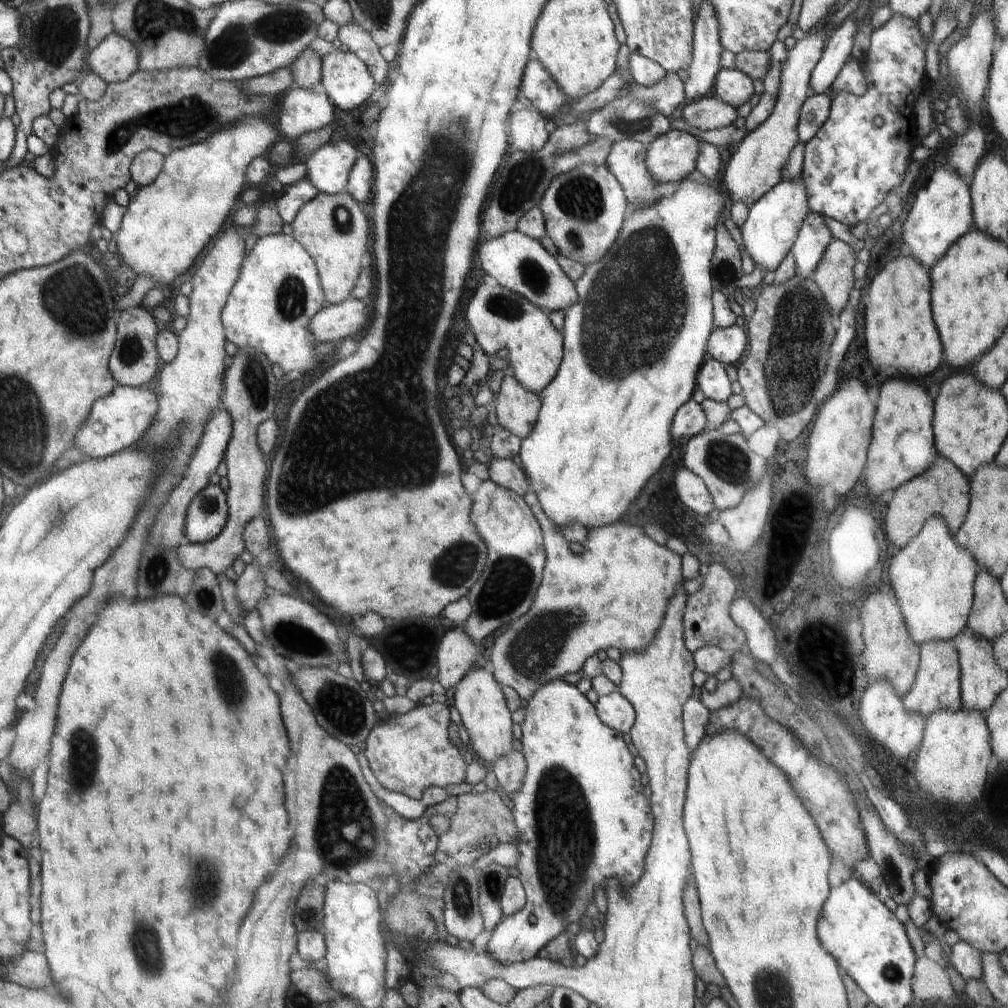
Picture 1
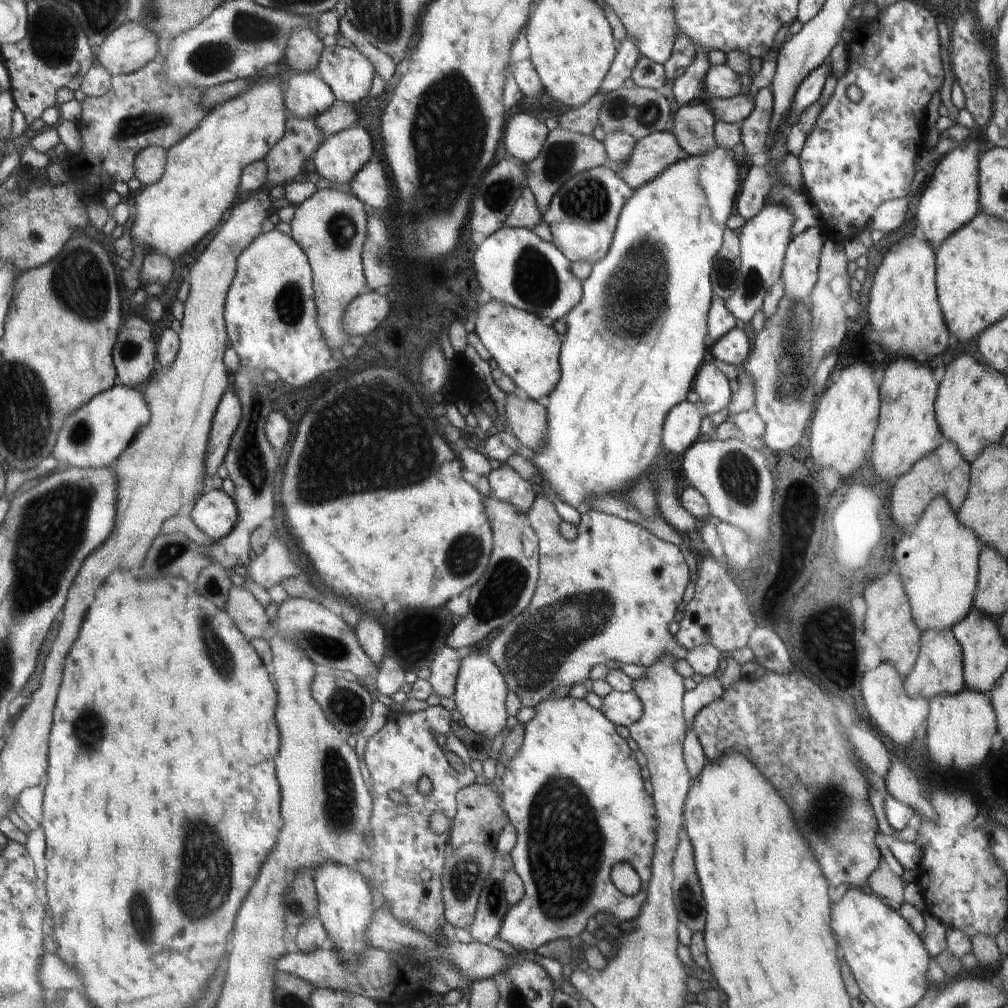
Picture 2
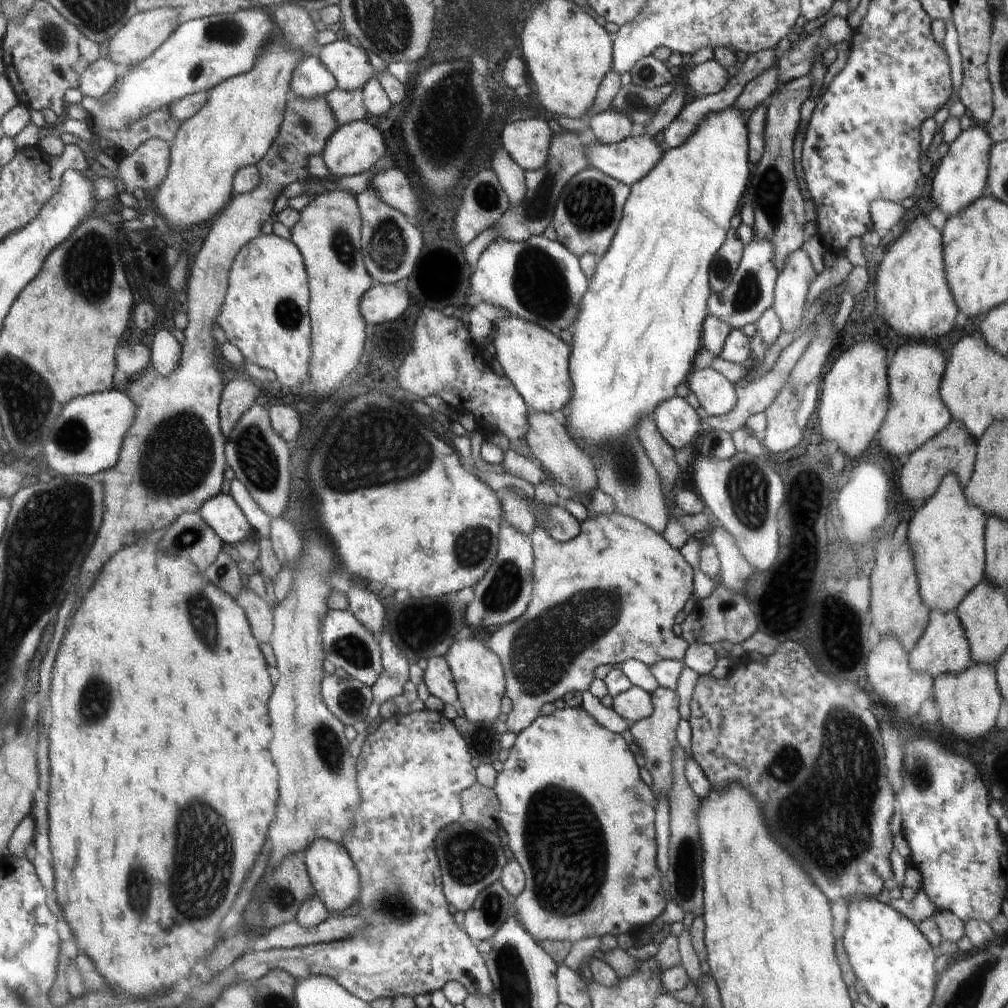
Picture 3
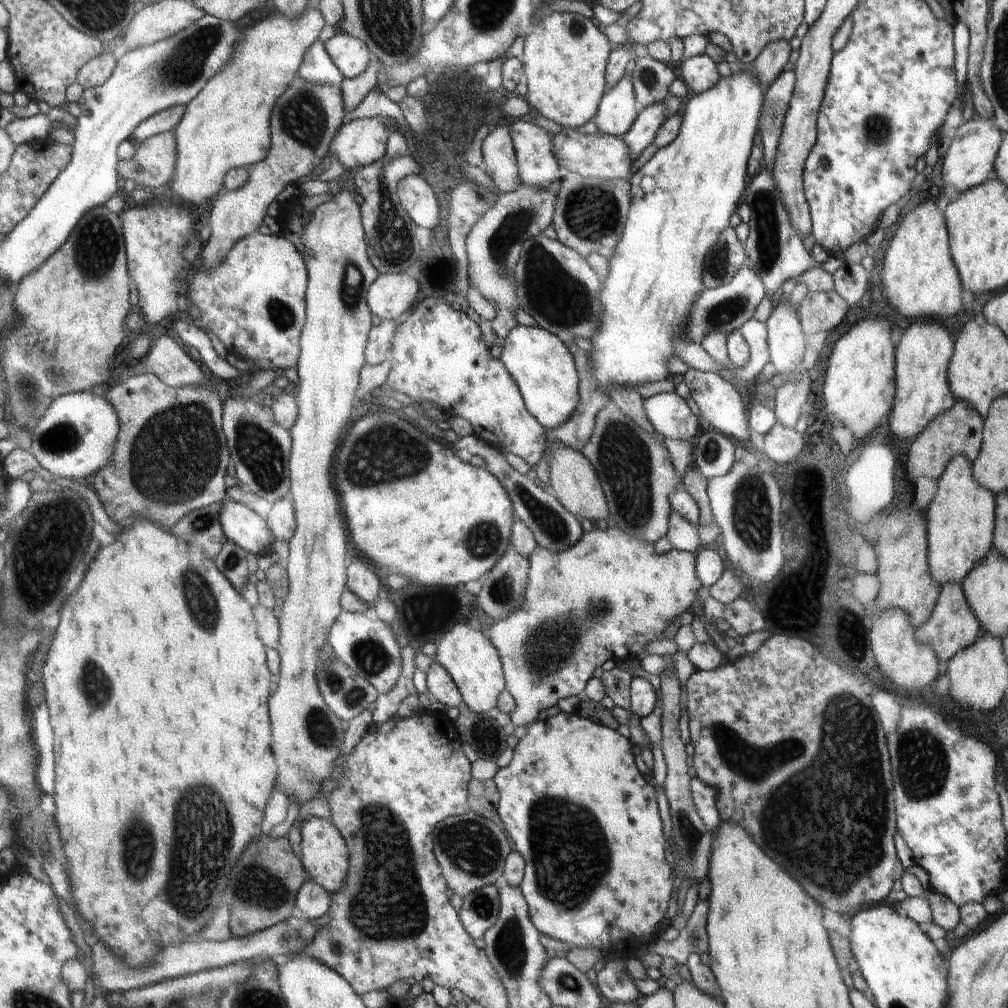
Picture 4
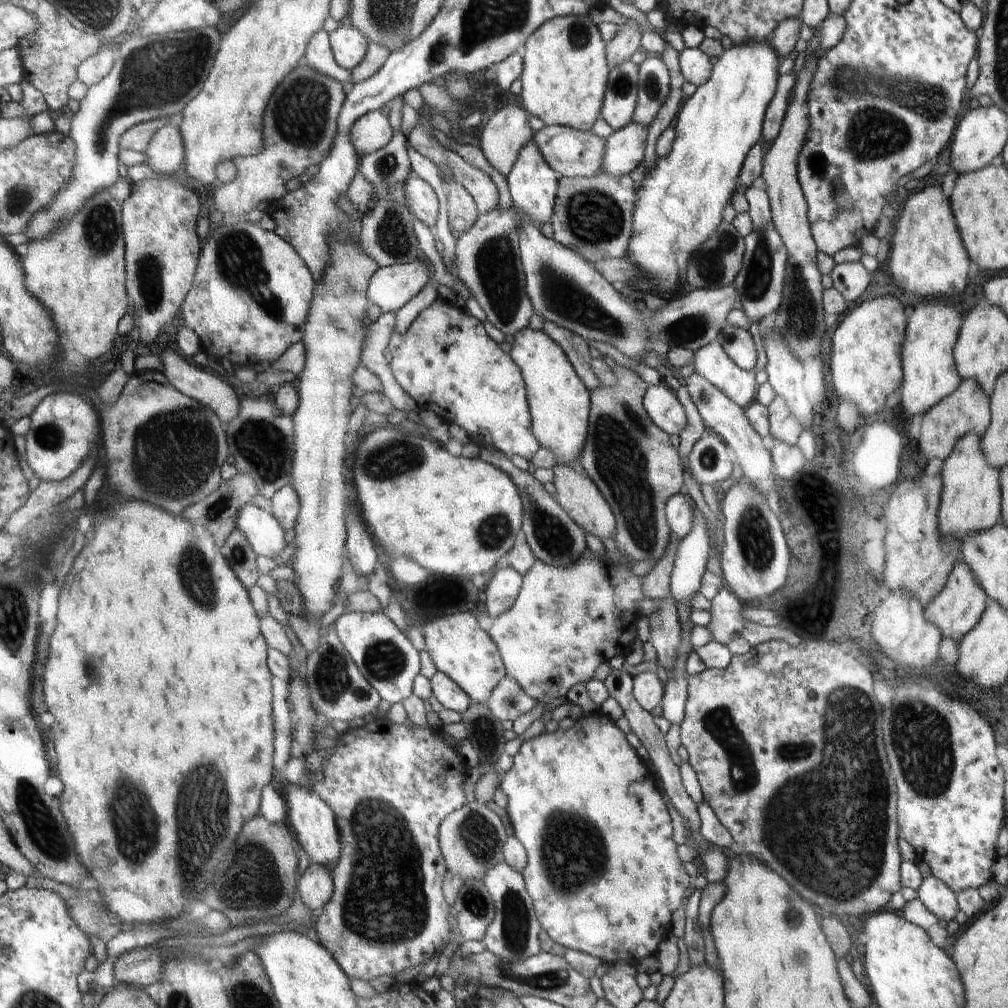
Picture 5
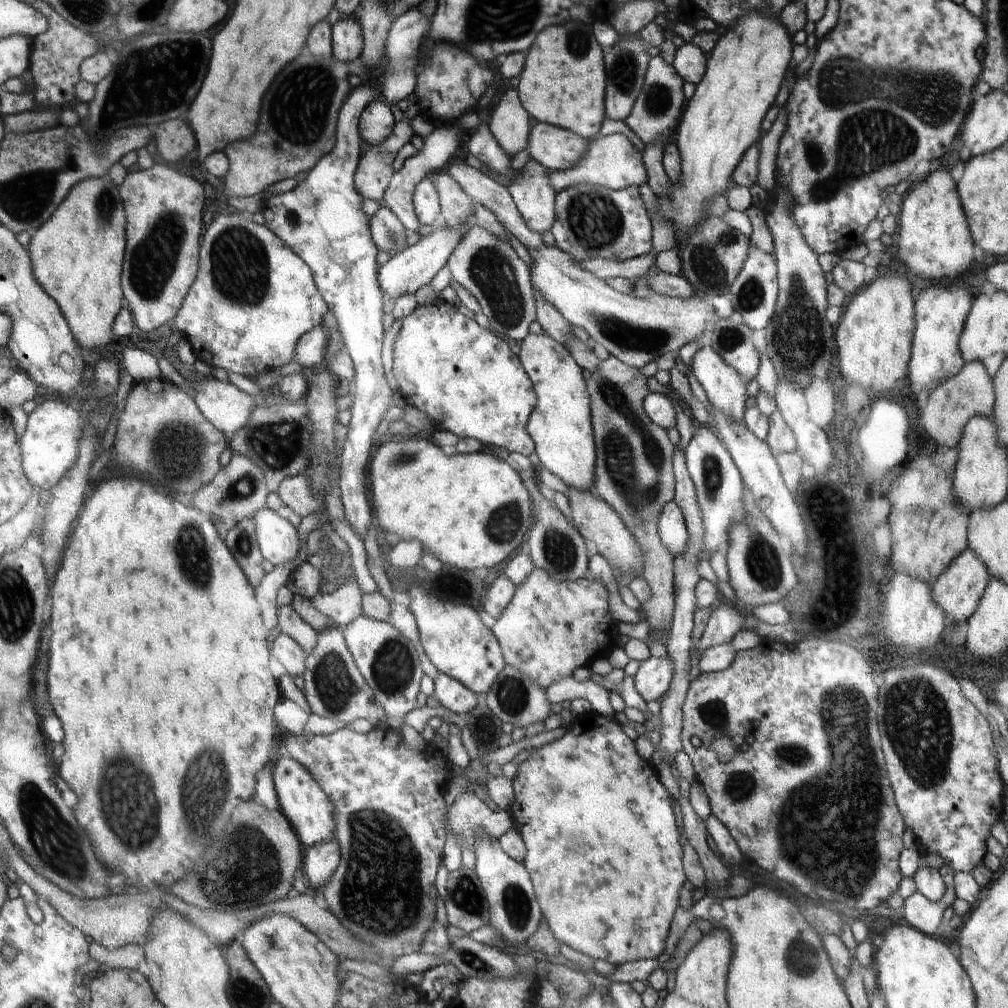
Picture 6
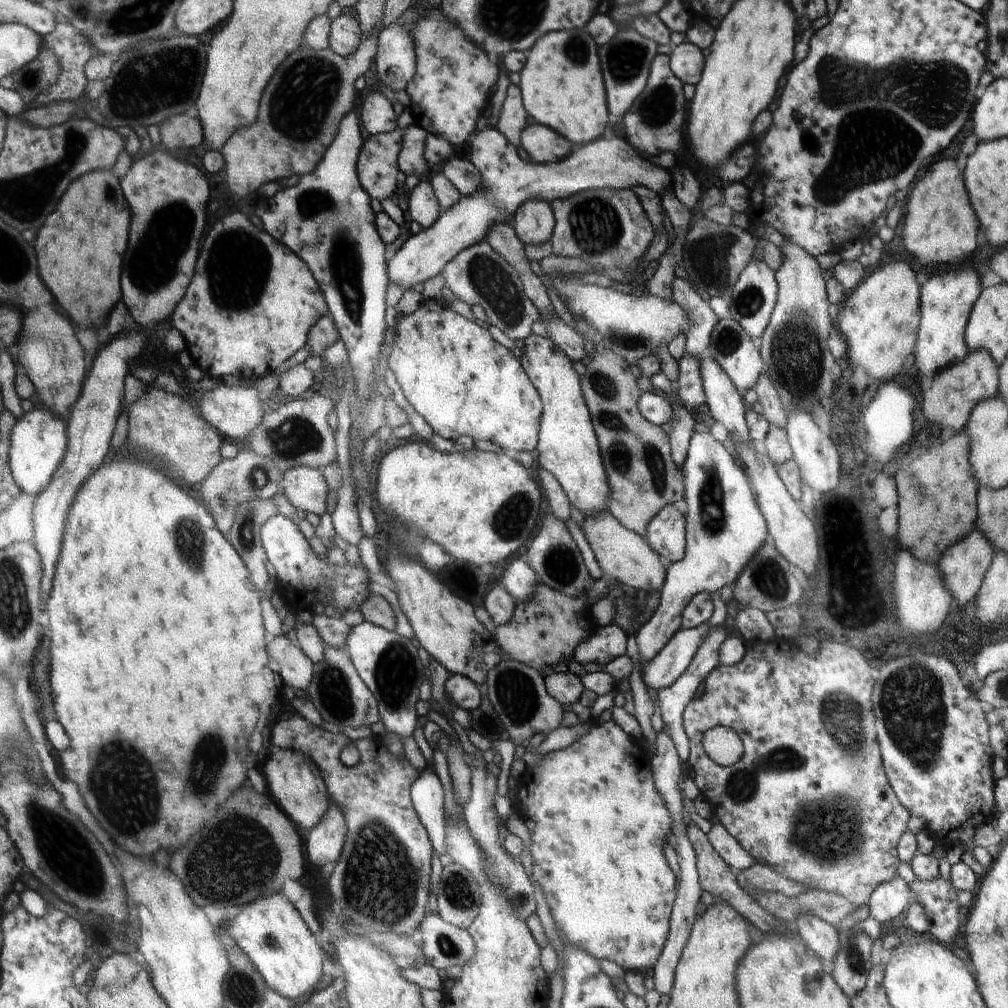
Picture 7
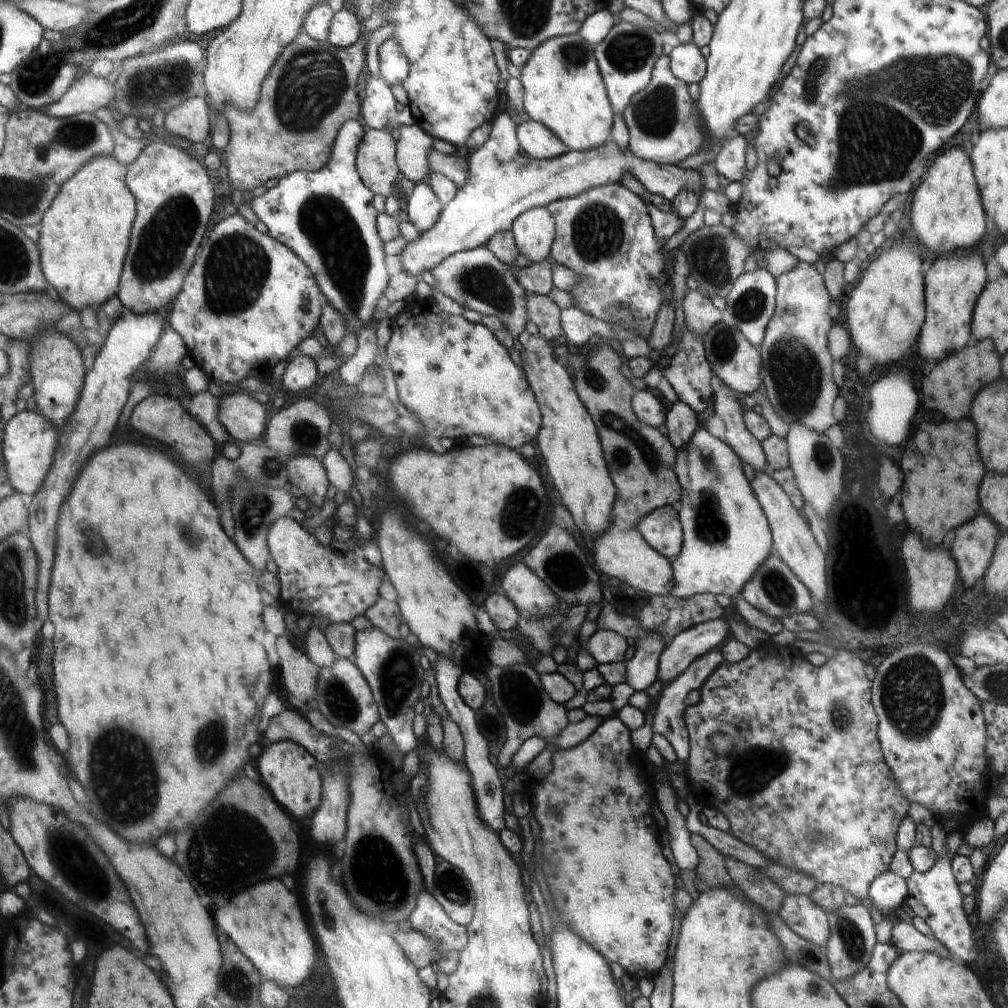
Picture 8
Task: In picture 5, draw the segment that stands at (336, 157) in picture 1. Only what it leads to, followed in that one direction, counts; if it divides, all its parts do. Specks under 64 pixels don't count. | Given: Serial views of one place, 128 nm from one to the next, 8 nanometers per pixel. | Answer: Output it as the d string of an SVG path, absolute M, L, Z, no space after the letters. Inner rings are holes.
M380 109L362 115L353 128L350 128L350 140L353 140L360 157L384 148L393 140L389 116Z

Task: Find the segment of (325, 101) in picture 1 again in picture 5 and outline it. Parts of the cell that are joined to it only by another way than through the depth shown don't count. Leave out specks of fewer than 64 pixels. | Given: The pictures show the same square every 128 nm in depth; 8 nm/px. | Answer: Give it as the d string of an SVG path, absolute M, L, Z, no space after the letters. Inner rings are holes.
M322 29L310 39L308 50L305 52L304 60L308 66L316 68L318 72L330 76L340 82L349 85L352 82L352 71L346 70L336 64L332 48L330 48L329 33Z

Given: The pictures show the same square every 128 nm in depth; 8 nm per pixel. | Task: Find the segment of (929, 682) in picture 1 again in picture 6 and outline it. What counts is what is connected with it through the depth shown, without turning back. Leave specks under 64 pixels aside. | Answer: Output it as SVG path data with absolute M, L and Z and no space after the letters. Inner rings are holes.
M966 548L966 552L962 552L957 559L954 559L953 563L946 568L946 572L942 572L932 585L931 592L934 602L942 610L946 610L946 616L950 616L952 626L966 622L980 606L981 598L985 595L991 578L989 568L986 568L984 561L976 556L970 548Z

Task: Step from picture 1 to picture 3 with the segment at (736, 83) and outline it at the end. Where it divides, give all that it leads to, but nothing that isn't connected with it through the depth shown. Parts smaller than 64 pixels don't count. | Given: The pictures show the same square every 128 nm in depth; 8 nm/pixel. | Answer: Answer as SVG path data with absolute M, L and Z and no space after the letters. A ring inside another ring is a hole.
M709 60L691 67L686 74L686 82L696 96L705 97L724 90L729 77L726 68L718 64L718 61Z

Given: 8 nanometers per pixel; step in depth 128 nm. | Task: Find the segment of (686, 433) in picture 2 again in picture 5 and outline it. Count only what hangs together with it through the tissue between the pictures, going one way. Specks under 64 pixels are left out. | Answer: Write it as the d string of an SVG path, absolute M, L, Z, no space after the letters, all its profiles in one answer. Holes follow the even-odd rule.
M661 384L648 385L644 405L654 424L658 425L662 432L669 433L669 436L679 434L688 424L688 417L684 416L682 410L684 406L668 388L664 388Z

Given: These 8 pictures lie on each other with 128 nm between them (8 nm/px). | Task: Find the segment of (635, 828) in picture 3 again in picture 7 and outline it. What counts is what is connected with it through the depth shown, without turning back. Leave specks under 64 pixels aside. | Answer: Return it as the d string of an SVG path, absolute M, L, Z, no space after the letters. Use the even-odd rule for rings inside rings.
M593 719L588 732L582 734L576 742L572 742L566 748L549 752L540 758L536 764L527 766L526 772L518 778L520 788L518 788L518 799L515 800L513 810L514 813L524 819L524 824L530 832L530 844L527 847L530 853L528 872L532 874L532 880L538 884L539 890L543 892L558 932L568 936L568 940L572 944L586 948L584 952L588 952L590 956L606 958L606 960L611 960L616 962L618 966L622 966L625 971L632 970L640 973L642 968L646 968L646 966L654 968L658 963L672 927L672 904L675 903L674 898L677 898L676 876L664 860L662 840L668 834L668 824L674 826L674 818L670 816L670 810L666 808L666 802L662 800L662 794L657 790L657 785L652 782L652 774L650 774L650 768L646 766L646 760L640 760L638 756L632 754L632 744L628 740L630 738L626 736L626 732L618 726L614 719L605 719L604 721ZM634 826L646 826L646 830L650 830L650 840L640 850L620 854L620 838L626 838L630 832L634 832ZM596 880L598 880L598 884L604 882L604 886L598 888L598 902L596 902Z

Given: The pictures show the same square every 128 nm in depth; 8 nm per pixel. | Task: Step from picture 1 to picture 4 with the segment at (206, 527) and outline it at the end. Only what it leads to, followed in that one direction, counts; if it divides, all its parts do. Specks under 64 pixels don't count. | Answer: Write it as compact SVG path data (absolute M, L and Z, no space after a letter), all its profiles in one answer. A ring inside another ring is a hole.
M228 499L226 506L222 508L222 526L228 540L236 542L250 554L260 556L272 544L272 534L264 518L260 518L254 510L232 499Z

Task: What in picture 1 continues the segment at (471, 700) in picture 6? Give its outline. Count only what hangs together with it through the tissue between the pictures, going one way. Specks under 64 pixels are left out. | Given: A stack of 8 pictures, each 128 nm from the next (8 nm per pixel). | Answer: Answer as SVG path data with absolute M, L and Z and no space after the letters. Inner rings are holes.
M463 627L450 630L438 650L438 677L436 679L446 691L456 687L468 671L472 670L476 658L476 646L465 634Z

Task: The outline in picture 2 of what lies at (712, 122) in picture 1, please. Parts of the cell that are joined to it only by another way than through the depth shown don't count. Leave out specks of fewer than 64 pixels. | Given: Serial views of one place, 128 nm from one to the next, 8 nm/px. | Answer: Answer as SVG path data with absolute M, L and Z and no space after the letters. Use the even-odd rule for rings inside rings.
M742 91L732 99L710 99L706 101L707 109L711 110L716 121L738 124L748 118L755 108L755 102L749 97L747 91Z

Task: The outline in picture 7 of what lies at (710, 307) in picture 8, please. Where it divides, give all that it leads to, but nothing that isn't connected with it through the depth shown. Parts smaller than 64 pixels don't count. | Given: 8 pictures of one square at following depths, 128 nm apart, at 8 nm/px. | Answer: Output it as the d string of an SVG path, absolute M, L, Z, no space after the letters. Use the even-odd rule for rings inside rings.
M676 277L671 289L671 300L679 304L685 310L685 316L689 317L685 352L701 357L706 354L710 333L719 318L710 308L709 301L704 300L686 278Z

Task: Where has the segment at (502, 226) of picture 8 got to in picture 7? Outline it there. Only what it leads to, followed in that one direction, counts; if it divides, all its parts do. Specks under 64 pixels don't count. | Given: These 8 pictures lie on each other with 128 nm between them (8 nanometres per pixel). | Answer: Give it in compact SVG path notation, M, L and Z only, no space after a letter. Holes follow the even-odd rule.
M486 112L486 116L478 120L478 132L474 132L474 140L470 142L469 160L482 174L480 192L476 194L476 198L462 196L460 202L441 214L432 227L422 229L404 240L400 249L392 253L386 268L390 285L403 291L412 290L416 284L424 284L444 272L450 260L456 258L461 250L484 238L492 222L504 223L506 216L515 214L522 200L526 198L540 196L542 200L556 200L592 189L630 190L640 187L658 193L664 188L672 187L668 169L647 160L626 137L621 136L602 136L588 144L576 146L572 155L558 162L540 164L523 161L516 146L508 143L506 136L498 132L496 127L488 125L489 115ZM502 208L506 210L502 212Z

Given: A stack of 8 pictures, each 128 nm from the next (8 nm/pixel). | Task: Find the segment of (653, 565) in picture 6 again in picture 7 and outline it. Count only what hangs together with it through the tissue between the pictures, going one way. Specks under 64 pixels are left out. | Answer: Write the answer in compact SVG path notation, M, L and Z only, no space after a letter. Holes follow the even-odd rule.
M610 348L595 353L580 376L592 426L596 433L602 464L608 477L607 510L622 525L646 536L646 527L668 504L685 498L684 476L674 464L672 445L661 426L646 420L638 408L641 394L628 362Z

